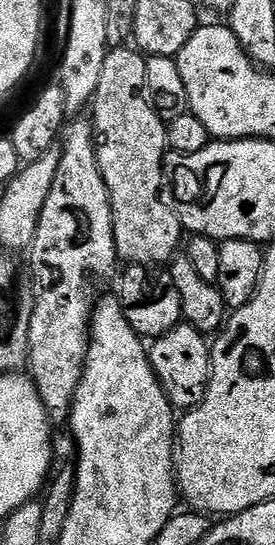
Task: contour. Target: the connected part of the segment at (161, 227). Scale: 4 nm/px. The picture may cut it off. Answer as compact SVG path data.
M131 46L111 48L108 51L105 66L101 66L101 82L97 82L95 97L89 105L89 119L91 129L95 131L97 166L101 170L101 178L105 182L111 203L115 255L120 261L127 260L123 262L128 265L142 266L151 270L154 269L154 264L166 265L180 251L185 229L176 218L174 207L164 196L163 158L169 151L167 125L142 96L146 61L147 57Z

